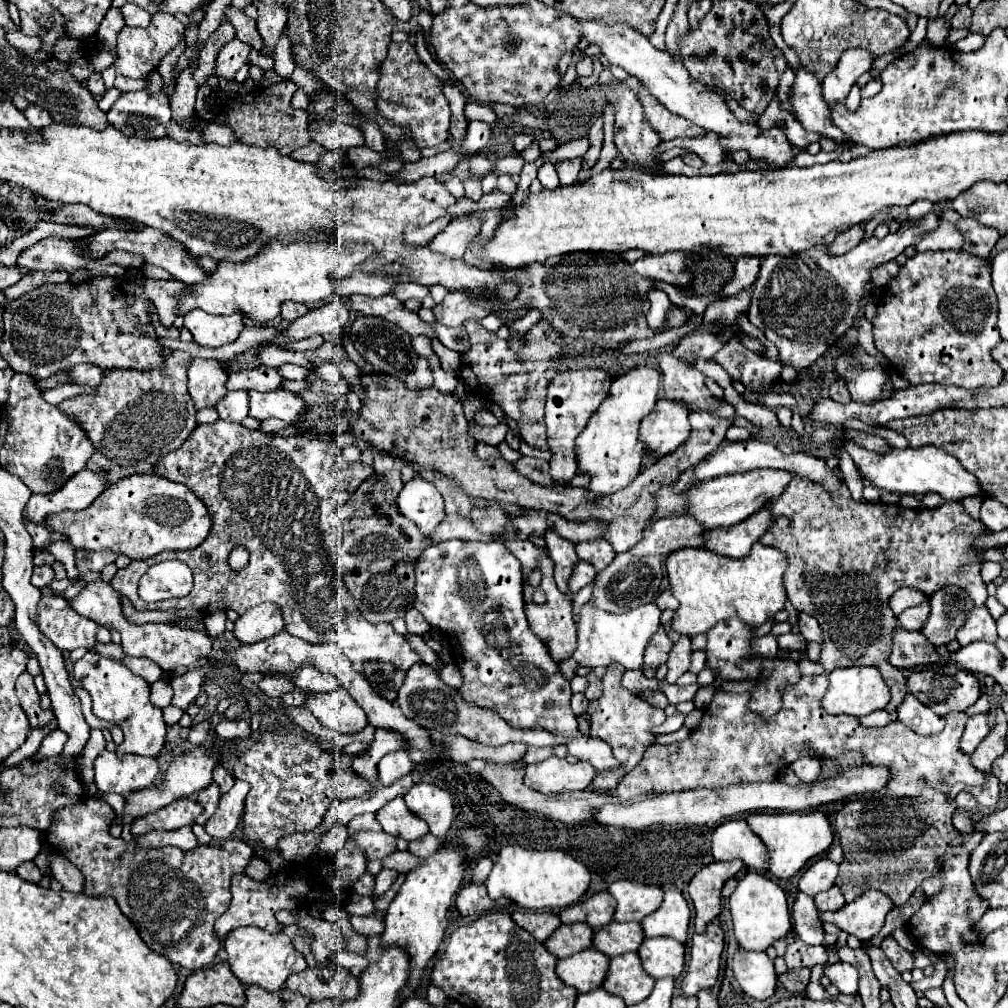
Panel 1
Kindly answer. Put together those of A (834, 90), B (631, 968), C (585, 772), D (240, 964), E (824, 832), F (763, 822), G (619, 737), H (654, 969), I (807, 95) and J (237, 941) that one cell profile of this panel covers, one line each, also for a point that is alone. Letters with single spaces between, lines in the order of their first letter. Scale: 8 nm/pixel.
A
B
C
D J
E F
G
H
I

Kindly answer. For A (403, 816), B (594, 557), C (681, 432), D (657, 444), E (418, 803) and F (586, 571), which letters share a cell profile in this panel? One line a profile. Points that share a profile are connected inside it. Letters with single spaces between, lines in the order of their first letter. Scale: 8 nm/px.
A
B
C D
E
F

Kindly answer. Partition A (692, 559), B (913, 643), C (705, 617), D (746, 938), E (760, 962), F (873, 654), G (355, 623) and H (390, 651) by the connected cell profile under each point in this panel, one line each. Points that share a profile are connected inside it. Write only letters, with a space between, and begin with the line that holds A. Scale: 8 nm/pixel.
A C
B
D
E
F
G H

